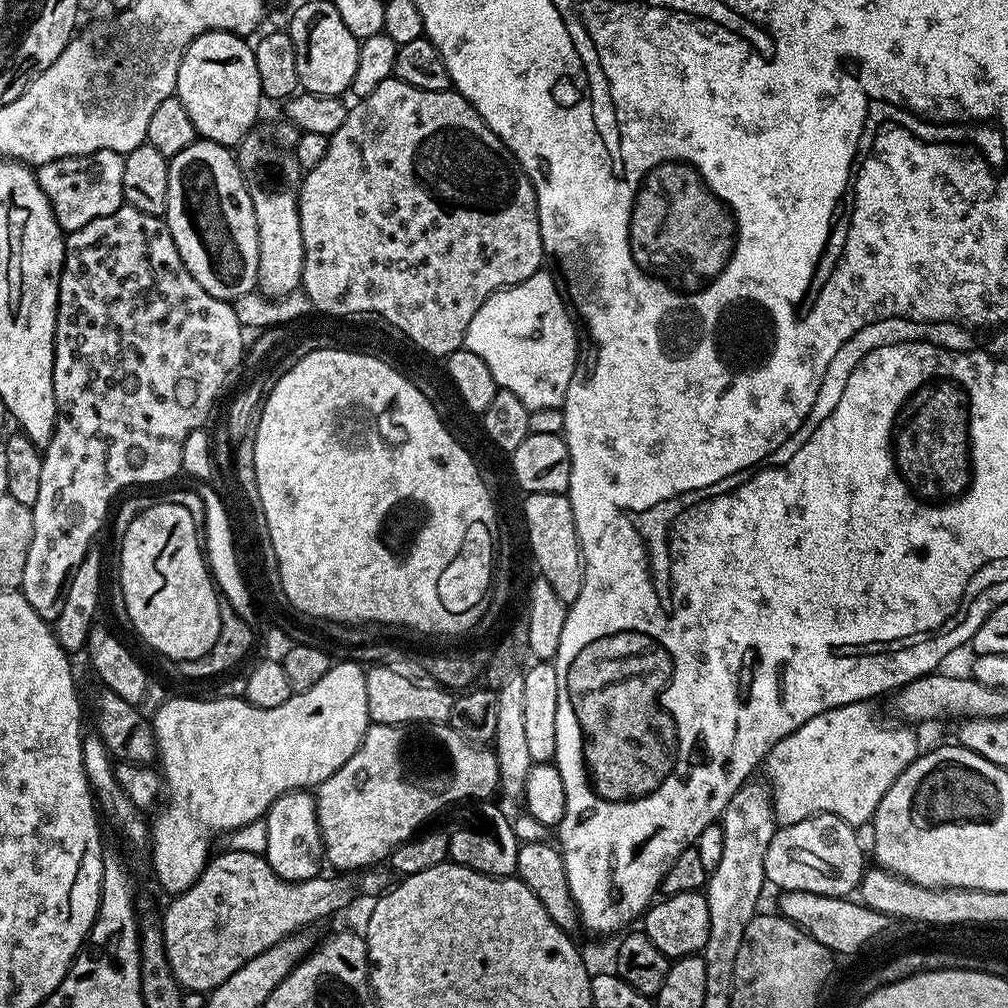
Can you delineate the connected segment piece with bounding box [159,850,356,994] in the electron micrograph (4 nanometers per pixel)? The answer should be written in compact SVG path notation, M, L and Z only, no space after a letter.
M224 850L221 856L213 855L202 870L202 874L185 892L173 895L159 921L160 929L164 935L166 958L174 979L181 989L190 992L210 993L215 990L234 970L246 966L250 958L258 958L262 950L270 950L280 940L287 936L295 936L307 924L314 924L324 920L327 916L335 914L339 908L344 908L356 896L356 888L351 879L340 878L335 880L332 876L321 874L303 880L290 882L278 878L274 870L270 870L267 860L258 853L235 852Z

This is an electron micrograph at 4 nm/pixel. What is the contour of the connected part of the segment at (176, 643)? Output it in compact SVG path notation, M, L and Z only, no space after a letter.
M165 502L165 504L152 504L145 512L135 513L128 528L123 529L124 541L120 544L120 588L124 591L124 608L128 611L128 620L136 627L136 632L153 648L156 652L161 652L164 656L169 656L172 662L177 660L193 660L202 658L212 649L214 642L218 638L220 629L220 615L218 614L218 602L221 597L218 595L217 585L213 581L209 563L205 553L202 551L202 536L194 530L194 519L190 516L190 511L177 504Z

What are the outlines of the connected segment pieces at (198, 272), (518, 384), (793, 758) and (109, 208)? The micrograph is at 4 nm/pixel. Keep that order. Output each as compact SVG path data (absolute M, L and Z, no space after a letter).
M203 138L197 139L196 143L186 146L182 154L169 159L168 173L170 179L164 221L194 282L198 282L198 286L202 286L202 290L206 290L214 298L229 302L253 291L258 278L258 226L254 218L254 206L236 165L233 149Z
M535 272L514 286L501 288L486 302L482 302L478 314L474 314L474 319L470 321L464 339L464 347L478 354L478 358L490 366L490 374L494 374L497 388L505 388L510 390L510 394L522 398L522 402L533 413L565 407L570 378L576 375L578 363L578 328L558 287L557 277L549 272Z
M861 702L826 710L769 750L766 783L772 789L777 825L802 822L825 812L861 826L876 815L886 790L916 761L922 747L915 727L904 722L887 724L872 706Z
M98 150L94 154L67 156L54 162L46 162L35 169L38 186L42 186L42 194L50 202L54 210L54 218L64 233L77 232L86 226L86 222L94 222L94 218L106 218L106 214L114 214L114 210L125 207L122 190L122 174L125 172L124 156L114 150Z

